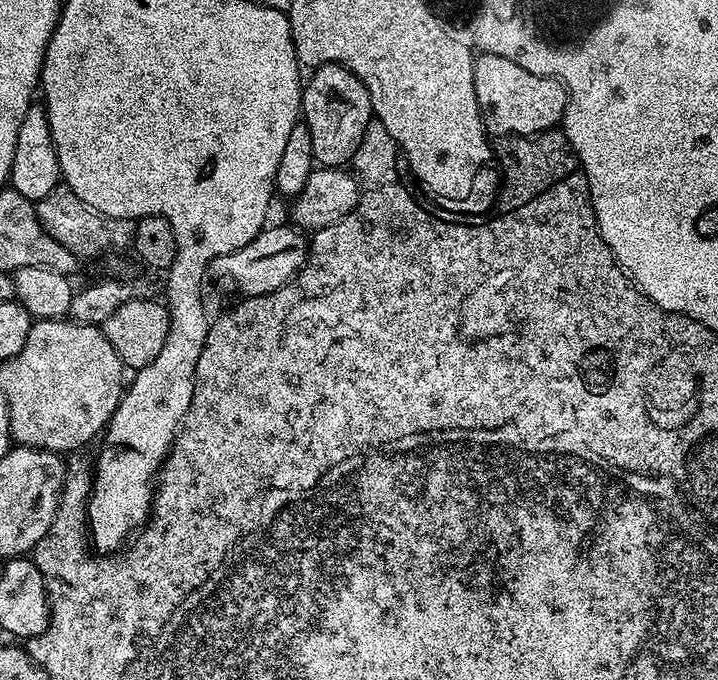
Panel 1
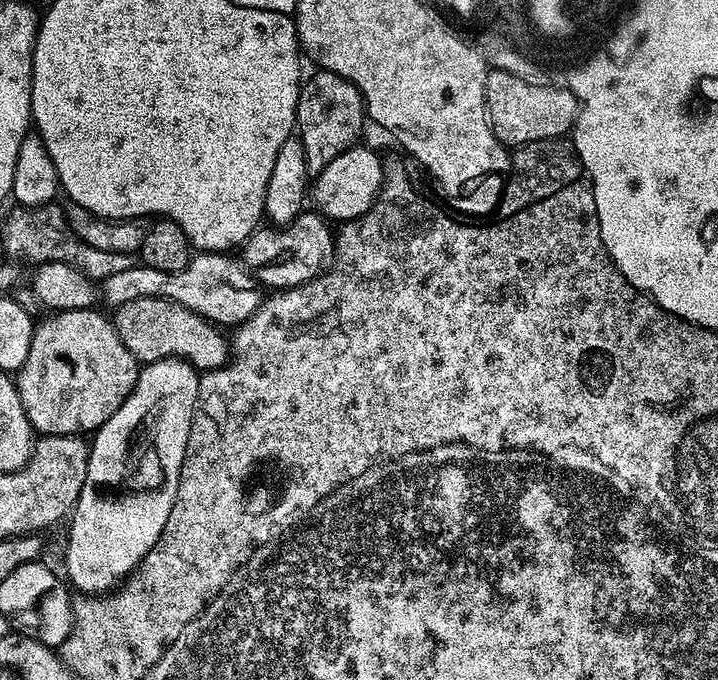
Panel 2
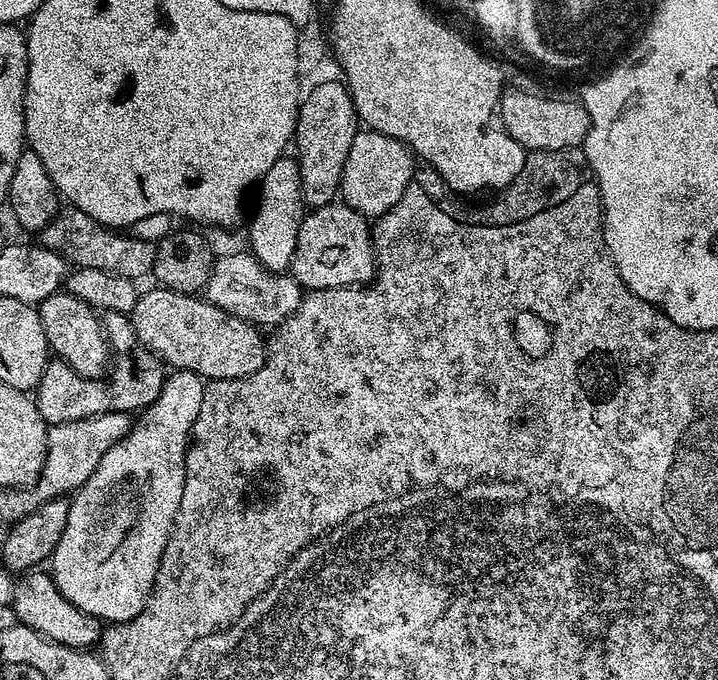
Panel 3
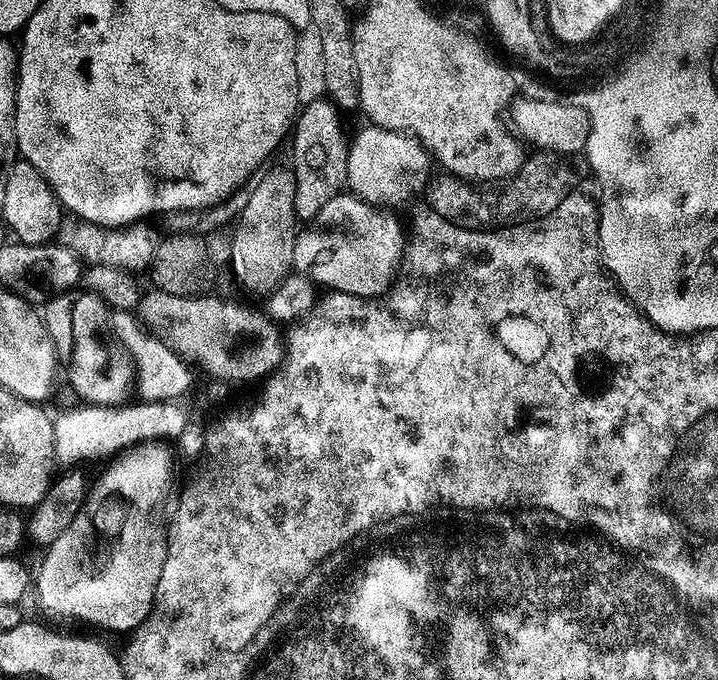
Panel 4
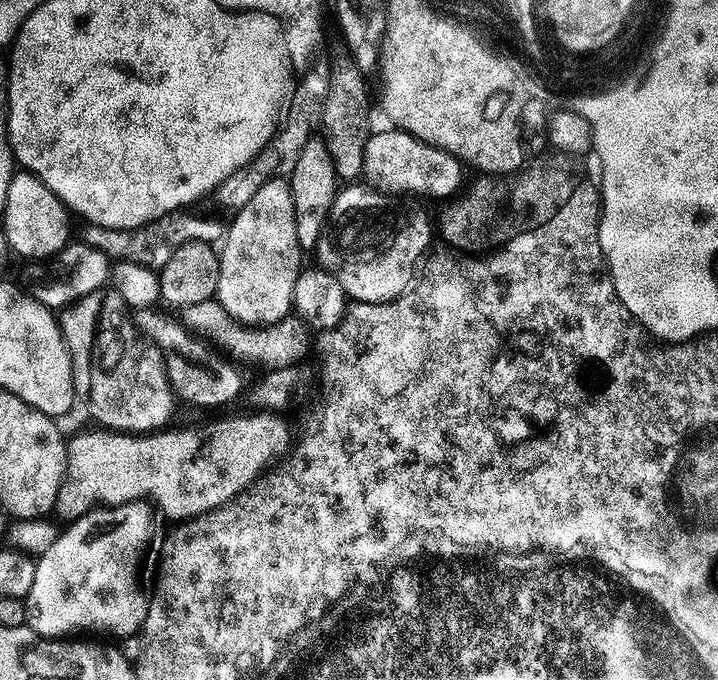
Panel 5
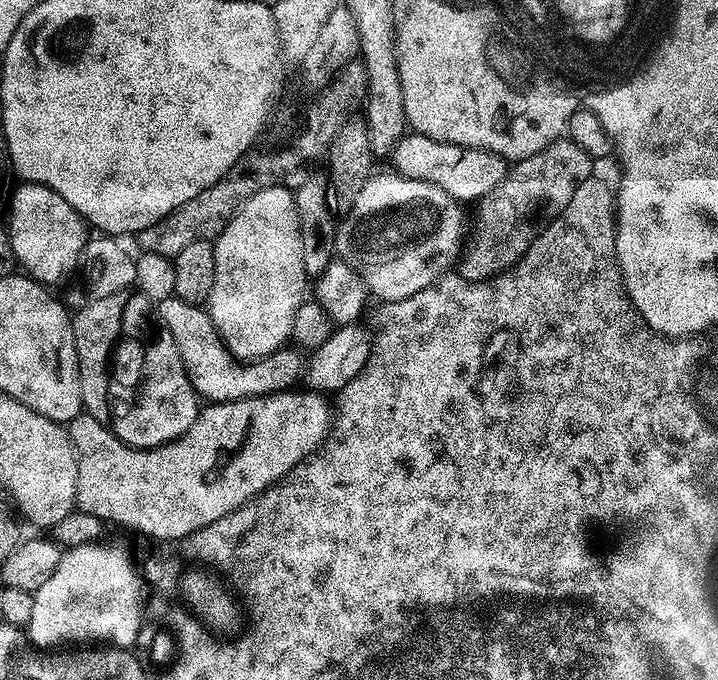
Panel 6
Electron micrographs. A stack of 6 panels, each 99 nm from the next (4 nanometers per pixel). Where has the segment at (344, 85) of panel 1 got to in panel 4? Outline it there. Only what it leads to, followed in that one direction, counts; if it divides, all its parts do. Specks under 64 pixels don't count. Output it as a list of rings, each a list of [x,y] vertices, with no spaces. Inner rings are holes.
[[[321,98],[305,105],[297,117],[294,133],[290,138],[293,140],[290,167],[296,179],[294,210],[297,221],[315,221],[322,206],[326,206],[330,198],[341,195],[342,189],[347,185],[350,142],[347,137],[344,138],[344,130],[340,126],[338,115],[340,114],[336,105],[327,98]]]

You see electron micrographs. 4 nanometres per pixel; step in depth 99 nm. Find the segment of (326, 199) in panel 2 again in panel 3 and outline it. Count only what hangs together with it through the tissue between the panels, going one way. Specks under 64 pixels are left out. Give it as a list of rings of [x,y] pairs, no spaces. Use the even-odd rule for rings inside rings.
[[[357,131],[346,158],[346,166],[342,170],[339,199],[366,218],[386,215],[404,196],[409,184],[413,183],[412,160],[413,153],[402,141],[381,132]]]

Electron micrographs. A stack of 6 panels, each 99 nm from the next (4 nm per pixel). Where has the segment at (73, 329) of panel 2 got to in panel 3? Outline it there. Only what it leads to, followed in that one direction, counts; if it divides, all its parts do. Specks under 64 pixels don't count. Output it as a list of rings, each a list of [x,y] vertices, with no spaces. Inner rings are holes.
[[[106,312],[102,316],[102,327],[114,353],[106,378],[87,380],[60,358],[49,359],[48,365],[44,367],[42,378],[34,389],[34,399],[45,424],[51,426],[74,422],[107,412],[136,414],[158,398],[166,379],[165,365],[138,342],[131,319],[122,312]]]

